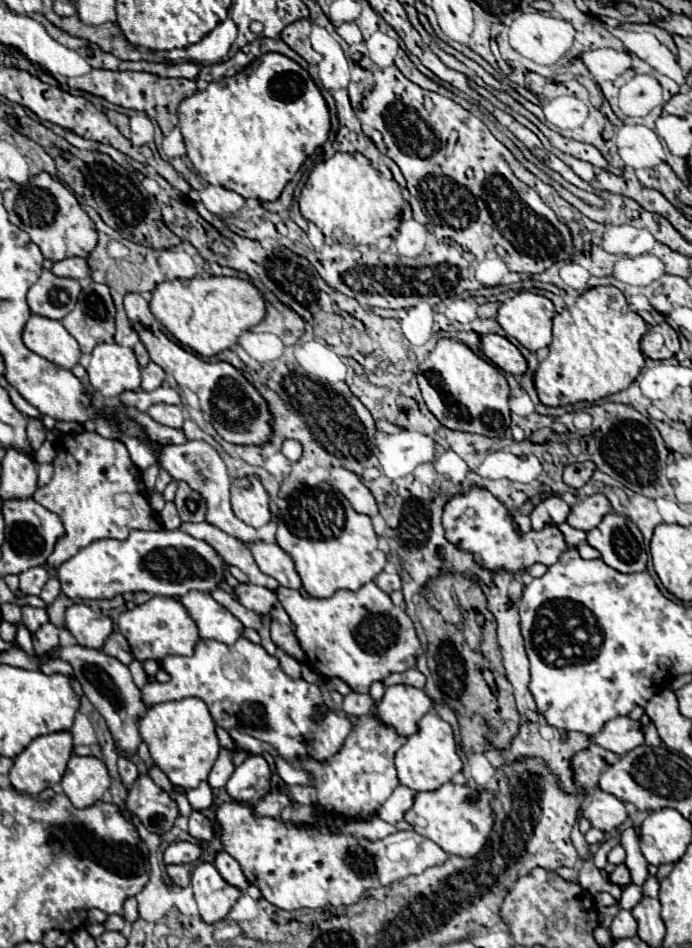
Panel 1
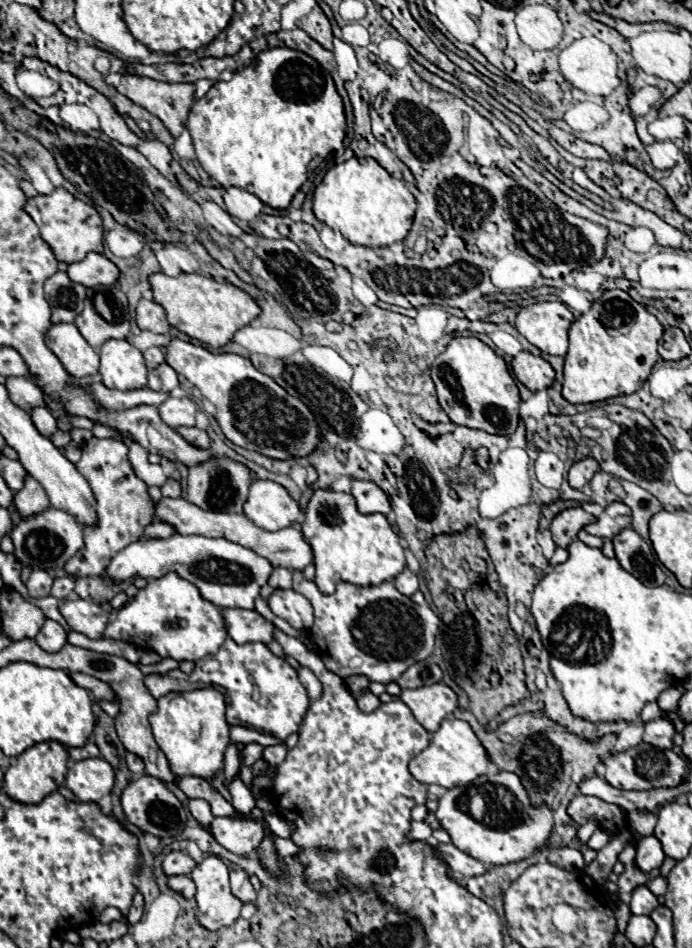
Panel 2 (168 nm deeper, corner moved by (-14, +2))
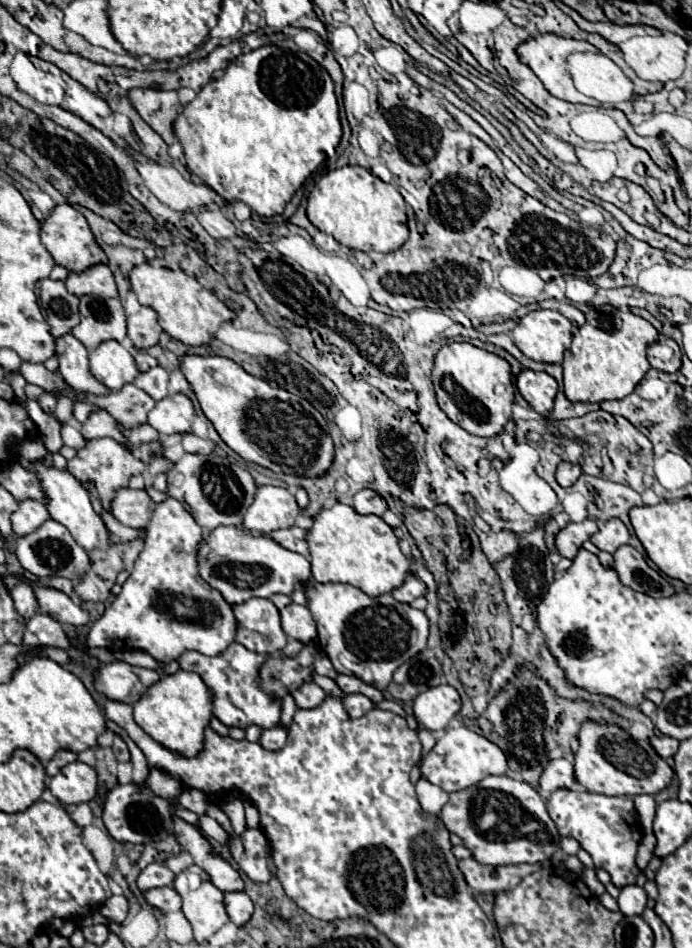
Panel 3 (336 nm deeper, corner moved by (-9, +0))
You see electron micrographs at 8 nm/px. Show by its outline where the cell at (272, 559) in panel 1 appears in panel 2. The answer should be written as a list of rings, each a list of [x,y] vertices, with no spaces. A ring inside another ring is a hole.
[[[162,497],[158,503],[154,503],[154,521],[162,521],[172,525],[174,533],[180,535],[204,535],[204,537],[224,537],[232,543],[244,545],[252,551],[256,551],[260,557],[272,561],[276,567],[286,567],[286,569],[304,569],[308,563],[312,563],[312,549],[306,543],[304,535],[300,529],[294,527],[286,527],[280,531],[264,531],[256,525],[252,525],[252,521],[248,521],[248,517],[238,515],[238,513],[216,513],[216,511],[204,511],[192,503],[188,503],[186,499],[170,499],[170,497]]]

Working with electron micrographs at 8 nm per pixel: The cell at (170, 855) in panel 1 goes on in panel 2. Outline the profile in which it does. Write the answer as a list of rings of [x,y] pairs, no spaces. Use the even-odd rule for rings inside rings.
[[[172,851],[162,861],[164,875],[188,875],[194,869],[194,861],[184,851]]]

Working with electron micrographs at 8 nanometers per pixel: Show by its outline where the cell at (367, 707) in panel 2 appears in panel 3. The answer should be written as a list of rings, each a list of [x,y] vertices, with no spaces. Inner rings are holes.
[[[359,693],[345,695],[343,697],[343,705],[345,705],[345,709],[347,709],[347,713],[351,717],[363,717],[367,711],[371,711],[375,707],[375,703],[369,697],[359,695]]]

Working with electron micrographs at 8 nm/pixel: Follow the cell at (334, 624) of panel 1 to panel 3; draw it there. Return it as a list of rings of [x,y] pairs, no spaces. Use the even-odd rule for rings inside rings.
[[[311,579],[311,587],[305,591],[307,607],[317,623],[317,645],[321,653],[325,653],[337,673],[357,675],[361,681],[373,685],[379,691],[385,691],[391,683],[391,675],[397,667],[401,667],[407,659],[419,655],[427,647],[429,637],[429,619],[423,611],[413,609],[407,603],[399,603],[393,599],[391,593],[383,593],[377,597],[369,597],[357,587],[351,587],[347,583],[317,583]]]

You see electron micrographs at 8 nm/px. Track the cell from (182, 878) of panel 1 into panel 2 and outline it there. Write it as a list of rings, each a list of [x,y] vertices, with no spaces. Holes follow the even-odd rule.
[[[180,875],[180,877],[170,877],[168,879],[168,887],[176,893],[180,893],[184,899],[192,899],[194,893],[196,893],[196,885],[192,885],[192,879],[186,877],[186,875]]]

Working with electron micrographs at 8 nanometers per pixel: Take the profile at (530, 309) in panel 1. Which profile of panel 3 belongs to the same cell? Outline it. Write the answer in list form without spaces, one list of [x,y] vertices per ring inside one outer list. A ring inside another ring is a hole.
[[[537,309],[519,319],[511,337],[529,359],[561,363],[563,353],[571,345],[571,327],[571,321],[559,311]]]

